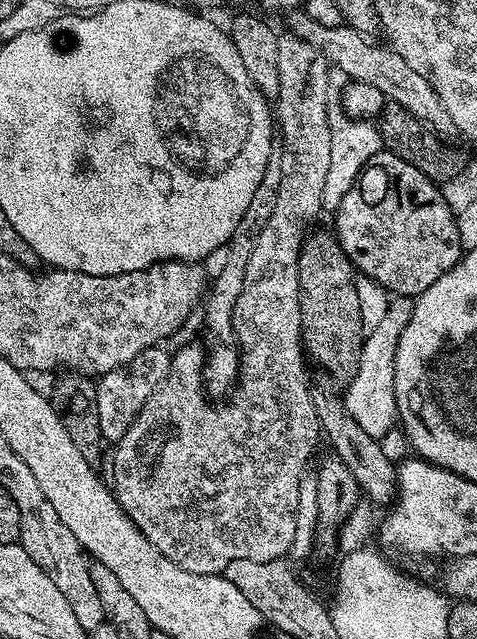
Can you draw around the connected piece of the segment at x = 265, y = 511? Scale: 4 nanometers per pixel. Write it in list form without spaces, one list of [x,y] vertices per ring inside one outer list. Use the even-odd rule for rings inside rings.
[[[294,34],[280,35],[279,45],[277,46],[277,78],[279,79],[279,94],[277,97],[277,132],[281,137],[281,144],[283,140],[283,153],[277,156],[279,162],[279,169],[281,170],[281,190],[277,190],[277,206],[273,206],[273,214],[269,218],[269,222],[265,222],[265,230],[261,230],[261,238],[257,242],[257,246],[253,250],[253,254],[249,258],[249,266],[247,267],[247,284],[241,290],[241,298],[237,300],[237,306],[233,310],[233,326],[235,327],[235,337],[239,343],[239,379],[237,381],[237,391],[234,393],[235,400],[231,400],[228,404],[219,404],[214,408],[213,405],[207,401],[207,396],[203,393],[205,389],[205,348],[202,343],[199,344],[187,344],[178,353],[177,351],[171,357],[171,369],[169,374],[165,378],[165,382],[155,391],[149,398],[149,402],[145,402],[145,406],[141,406],[141,410],[137,414],[137,418],[133,422],[133,426],[129,426],[129,430],[125,434],[125,438],[121,438],[114,445],[115,457],[111,460],[111,476],[115,479],[113,483],[113,491],[115,497],[119,499],[119,505],[125,510],[125,514],[129,514],[129,518],[137,525],[141,530],[141,534],[145,534],[145,538],[149,538],[149,542],[153,542],[153,546],[157,546],[157,550],[161,550],[161,554],[165,554],[165,558],[169,558],[173,562],[177,562],[177,566],[181,566],[185,570],[189,570],[193,574],[205,574],[206,576],[217,576],[226,573],[229,562],[237,562],[237,558],[249,558],[249,562],[269,562],[270,560],[281,560],[288,555],[290,547],[293,545],[293,536],[296,533],[297,527],[297,504],[300,497],[301,480],[304,473],[308,471],[309,466],[307,463],[311,460],[311,455],[315,452],[315,447],[318,446],[319,440],[321,444],[321,429],[319,427],[319,419],[317,418],[317,410],[313,406],[313,398],[311,397],[311,381],[309,379],[309,371],[303,365],[305,361],[305,349],[303,347],[303,315],[301,314],[301,306],[299,305],[299,255],[301,254],[301,246],[303,245],[303,239],[308,234],[311,224],[319,215],[324,215],[323,209],[323,195],[325,194],[325,178],[328,177],[329,160],[330,160],[330,122],[329,114],[327,113],[326,91],[328,89],[328,62],[323,57],[318,49],[314,48],[309,42],[305,42],[301,38]]]

